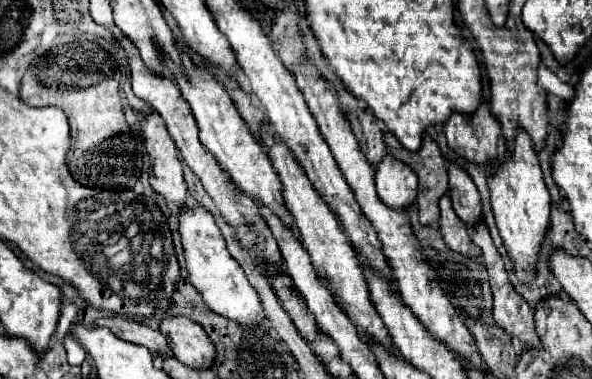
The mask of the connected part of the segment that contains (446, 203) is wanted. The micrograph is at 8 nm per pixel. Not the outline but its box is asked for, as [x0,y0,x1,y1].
[439,195,479,257]

